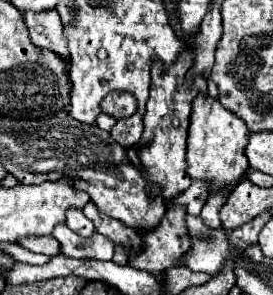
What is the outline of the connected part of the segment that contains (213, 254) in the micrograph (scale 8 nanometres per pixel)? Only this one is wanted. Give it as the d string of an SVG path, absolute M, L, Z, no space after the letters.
M201 219L191 223L189 231L191 231L193 249L183 259L185 267L189 267L191 271L205 271L209 275L217 273L217 269L221 269L221 261L229 257L225 235L221 235L215 229L207 229Z

